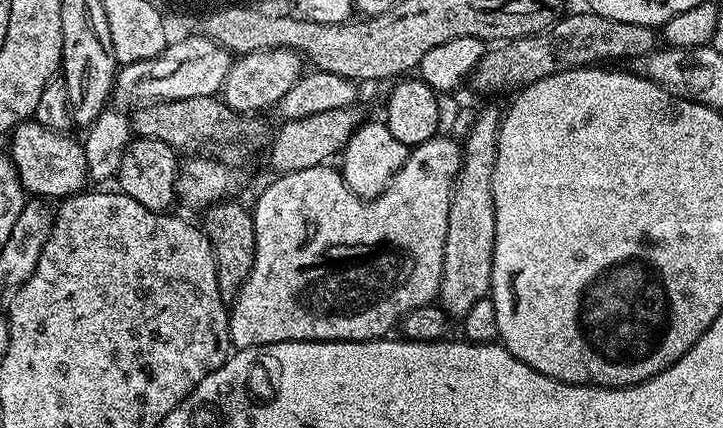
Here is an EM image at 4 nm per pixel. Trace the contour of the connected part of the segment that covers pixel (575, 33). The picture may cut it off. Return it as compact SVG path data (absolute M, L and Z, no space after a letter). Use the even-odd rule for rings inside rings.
M591 10L583 11L573 16L561 15L556 23L548 27L547 32L509 40L493 47L496 48L493 52L492 49L485 51L470 77L473 90L484 96L491 92L511 93L542 78L550 78L550 74L571 68L596 66L606 61L618 62L616 60L624 55L625 59L631 60L635 56L645 56L656 51L657 29L638 26L634 22L614 22L614 18L602 18L602 14Z

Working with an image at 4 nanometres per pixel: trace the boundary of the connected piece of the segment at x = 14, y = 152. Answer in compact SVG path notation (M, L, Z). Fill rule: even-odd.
M35 118L24 121L12 129L12 149L10 155L25 193L32 198L44 196L60 196L67 198L85 191L89 183L88 162L84 153L84 145L79 139L71 140L71 135L55 132L42 126Z

